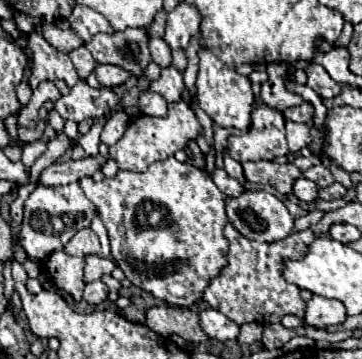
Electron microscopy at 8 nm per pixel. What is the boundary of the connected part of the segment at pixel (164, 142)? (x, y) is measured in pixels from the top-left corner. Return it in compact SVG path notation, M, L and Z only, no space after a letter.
M197 36L189 42L189 48L185 50L187 54L187 60L189 60L189 66L185 68L183 72L183 78L185 78L185 88L183 88L183 94L181 94L181 100L179 102L169 102L167 106L167 116L163 118L157 118L157 116L147 116L147 114L139 114L135 118L129 120L129 126L123 134L123 138L109 146L109 154L111 158L117 162L119 170L133 170L133 172L145 172L149 168L149 164L157 162L157 160L163 160L163 158L169 158L173 156L177 150L185 150L187 148L187 142L189 140L197 140L199 134L203 134L203 128L195 116L195 112L191 110L189 106L189 90L195 86L195 78L197 78L197 70L199 70L199 58L197 58L197 52L199 52L199 44L197 44Z

